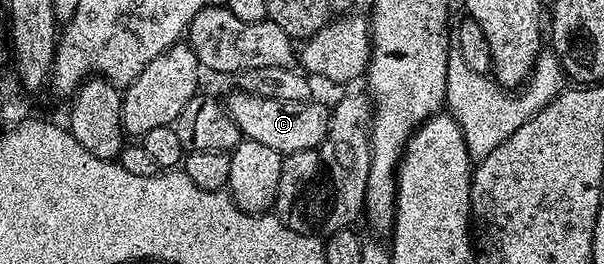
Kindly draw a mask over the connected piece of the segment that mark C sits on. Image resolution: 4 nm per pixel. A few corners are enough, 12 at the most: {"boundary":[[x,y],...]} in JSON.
{"boundary":[[239,89],[226,110],[245,139],[285,156],[319,148],[330,111],[317,101]]}

